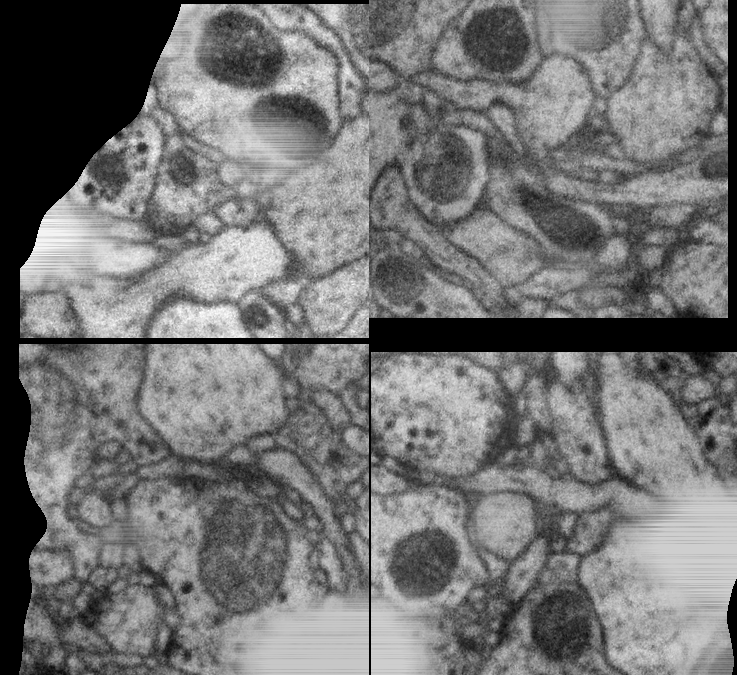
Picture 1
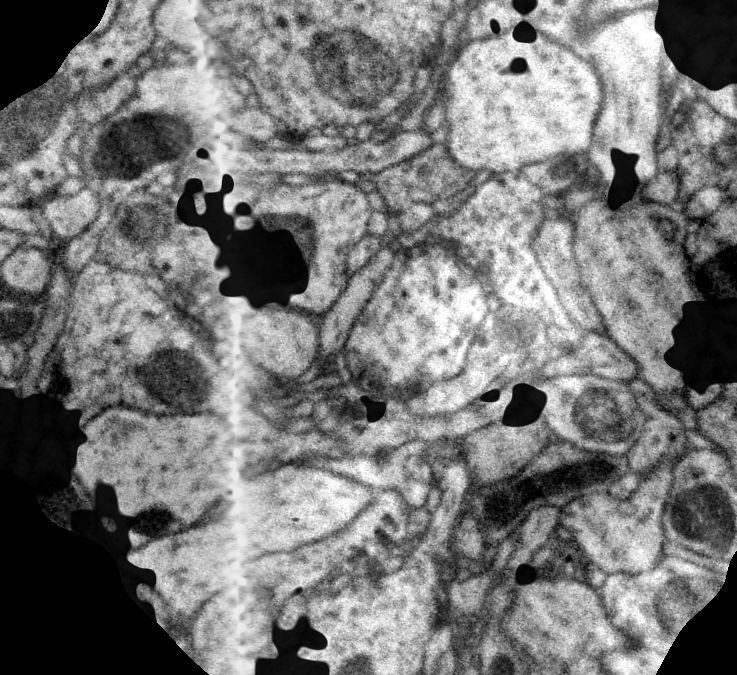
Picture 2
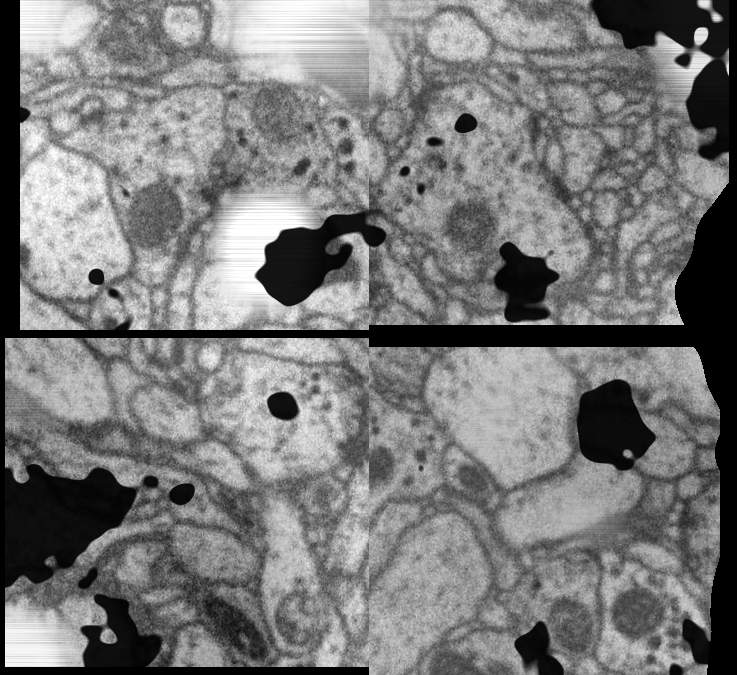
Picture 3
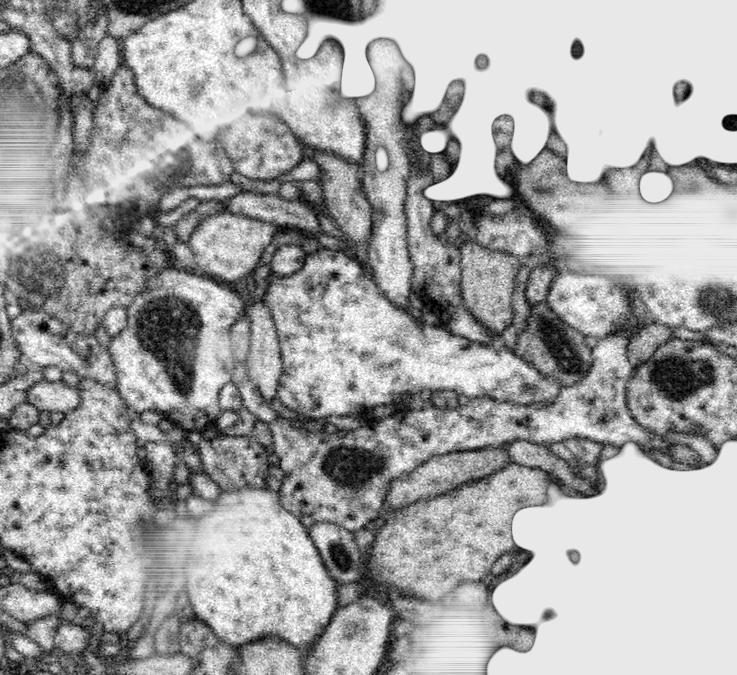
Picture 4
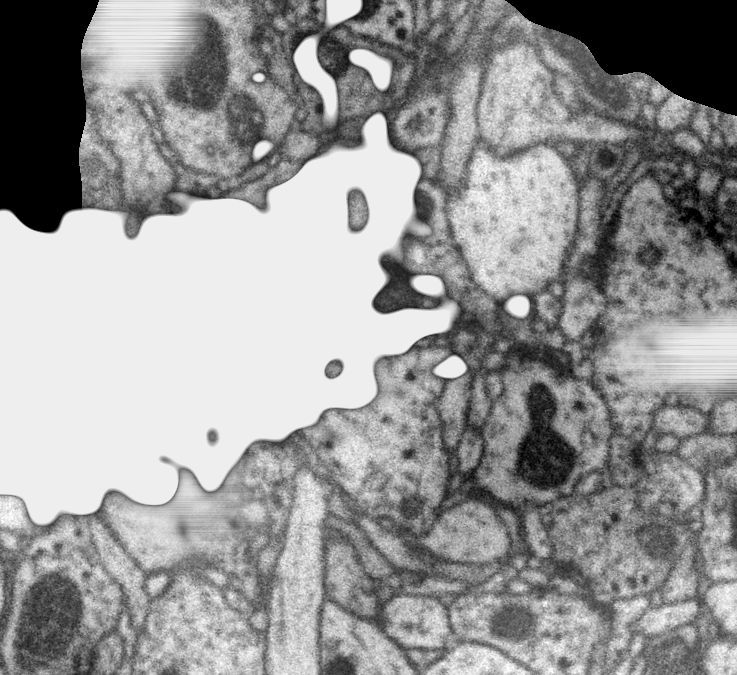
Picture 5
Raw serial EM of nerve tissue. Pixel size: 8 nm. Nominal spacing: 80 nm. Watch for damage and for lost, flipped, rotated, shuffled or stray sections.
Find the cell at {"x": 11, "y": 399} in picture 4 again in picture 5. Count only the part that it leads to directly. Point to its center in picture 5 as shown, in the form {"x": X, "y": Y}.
{"x": 734, "y": 414}

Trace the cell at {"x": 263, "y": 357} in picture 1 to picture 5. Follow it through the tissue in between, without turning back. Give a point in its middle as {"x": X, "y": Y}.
{"x": 514, "y": 220}

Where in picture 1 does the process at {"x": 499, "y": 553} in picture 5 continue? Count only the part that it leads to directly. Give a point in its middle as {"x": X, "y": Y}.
{"x": 505, "y": 523}

